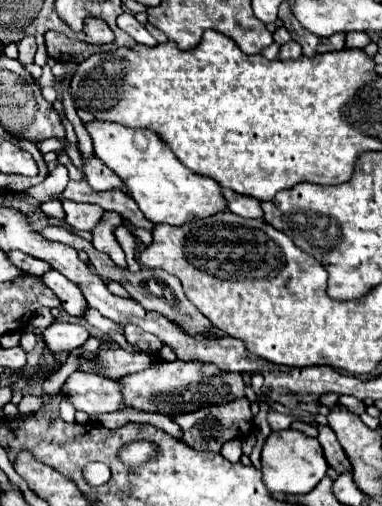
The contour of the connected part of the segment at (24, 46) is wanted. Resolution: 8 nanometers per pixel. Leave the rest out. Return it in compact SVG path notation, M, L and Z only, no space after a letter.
M34 36L22 38L22 40L18 42L18 50L20 50L18 60L20 60L22 64L32 64L34 54L36 54L36 40L34 40Z

